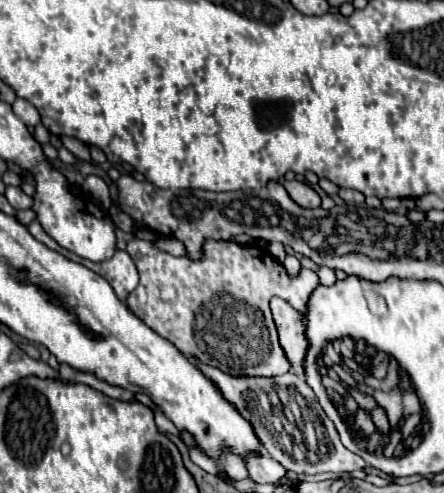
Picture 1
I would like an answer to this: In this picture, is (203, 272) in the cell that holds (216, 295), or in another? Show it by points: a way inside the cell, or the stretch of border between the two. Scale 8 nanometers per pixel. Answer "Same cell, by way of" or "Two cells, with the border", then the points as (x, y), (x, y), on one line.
Same cell, by way of (213, 284)

